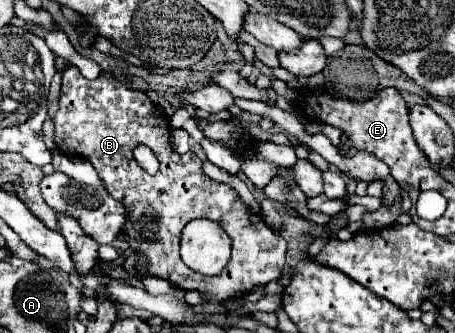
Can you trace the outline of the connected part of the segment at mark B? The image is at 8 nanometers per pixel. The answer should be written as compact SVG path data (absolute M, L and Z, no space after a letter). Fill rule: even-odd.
M69 65L63 73L59 113L55 115L53 123L59 151L85 157L105 181L109 195L127 207L129 217L123 233L129 245L143 253L141 241L161 241L161 257L147 257L151 263L149 271L135 265L141 275L149 273L173 281L181 289L197 289L211 301L243 297L251 289L281 275L287 251L287 241L283 235L265 225L261 215L249 211L231 185L207 177L203 171L203 161L195 153L179 155L173 151L169 121L143 91L129 87L127 81L117 79L107 71L93 81L85 79L75 65ZM137 143L145 143L149 149L153 149L161 163L157 175L149 175L137 165L133 157ZM197 217L217 221L233 241L233 257L217 277L199 275L179 257L181 229Z

